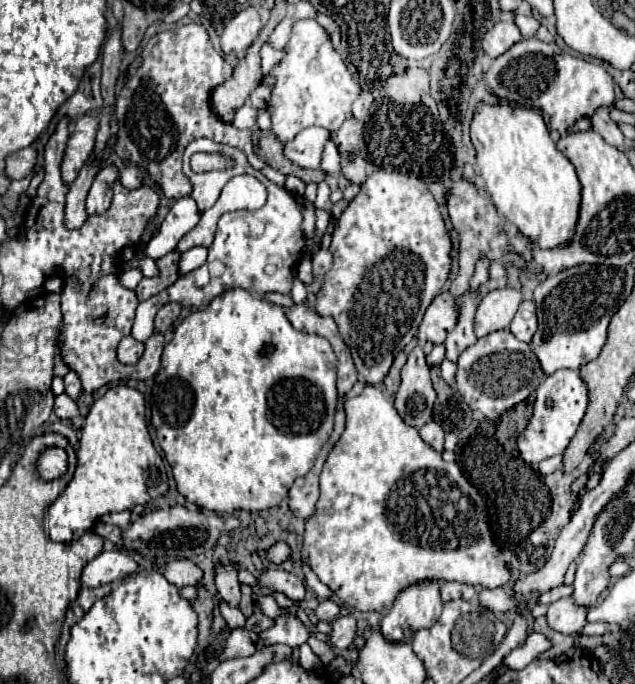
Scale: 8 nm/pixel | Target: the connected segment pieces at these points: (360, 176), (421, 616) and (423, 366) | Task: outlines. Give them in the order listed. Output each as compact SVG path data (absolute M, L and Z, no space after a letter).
M355 157L351 159L349 163L343 163L343 175L351 181L351 183L357 183L357 185L363 185L367 181L367 163L361 159L361 157Z
M425 581L407 587L399 593L387 617L383 617L381 633L387 641L409 643L411 637L405 637L405 629L411 629L413 633L417 629L429 629L429 625L437 623L441 607L443 603L439 597L439 583Z
M415 347L401 369L401 387L395 393L395 409L407 425L419 429L431 421L435 399L437 395L431 387L425 353L421 347Z

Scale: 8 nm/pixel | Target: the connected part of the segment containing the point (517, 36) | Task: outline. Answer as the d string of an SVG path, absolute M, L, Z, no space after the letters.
M499 21L493 25L493 29L485 33L483 49L489 57L499 57L521 39L521 31L513 21Z

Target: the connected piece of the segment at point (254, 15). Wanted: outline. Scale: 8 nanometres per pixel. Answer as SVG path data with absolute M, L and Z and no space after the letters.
M247 7L237 13L221 33L221 49L225 55L241 61L245 57L249 45L255 41L257 33L261 33L263 23L255 7Z

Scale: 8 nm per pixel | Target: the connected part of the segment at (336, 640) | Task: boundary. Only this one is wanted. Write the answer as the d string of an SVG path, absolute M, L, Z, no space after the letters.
M343 615L333 621L333 633L331 633L331 643L333 647L347 649L357 633L357 619L353 615Z

